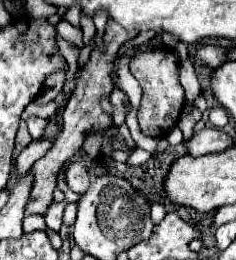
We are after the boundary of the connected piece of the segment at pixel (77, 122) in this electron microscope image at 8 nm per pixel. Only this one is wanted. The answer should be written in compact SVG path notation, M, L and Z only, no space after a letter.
M108 22L108 24L106 24L106 34L104 34L106 48L104 48L104 50L94 48L92 54L90 54L90 60L88 60L86 66L80 70L78 82L76 82L76 88L74 88L74 94L72 94L72 98L68 100L66 110L64 110L64 130L62 130L62 134L56 138L54 146L52 146L52 148L32 166L32 170L30 170L30 176L32 176L32 190L30 190L30 198L28 198L24 216L30 216L30 214L44 214L44 212L46 212L46 206L52 202L52 192L54 192L54 188L56 188L56 174L58 174L60 168L80 150L82 140L84 140L84 134L86 134L90 128L96 128L98 132L106 132L106 130L112 126L110 116L100 108L100 96L112 92L112 88L114 88L112 78L110 78L112 62L114 62L114 58L116 58L118 48L120 48L126 40L130 40L130 38L132 38L132 34L128 34L128 30L124 30L122 26L116 26L114 22Z

